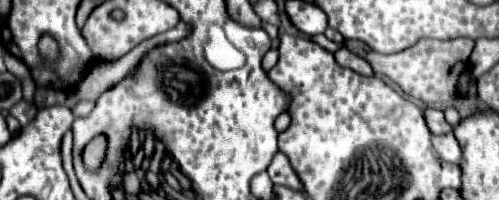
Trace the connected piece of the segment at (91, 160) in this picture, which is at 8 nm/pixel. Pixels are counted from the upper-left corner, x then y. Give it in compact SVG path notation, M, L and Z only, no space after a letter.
M98 134L96 138L92 138L92 140L86 144L82 158L84 158L84 166L86 166L88 170L96 172L96 170L102 166L104 156L106 156L106 146L108 146L108 140L106 140L104 134Z

